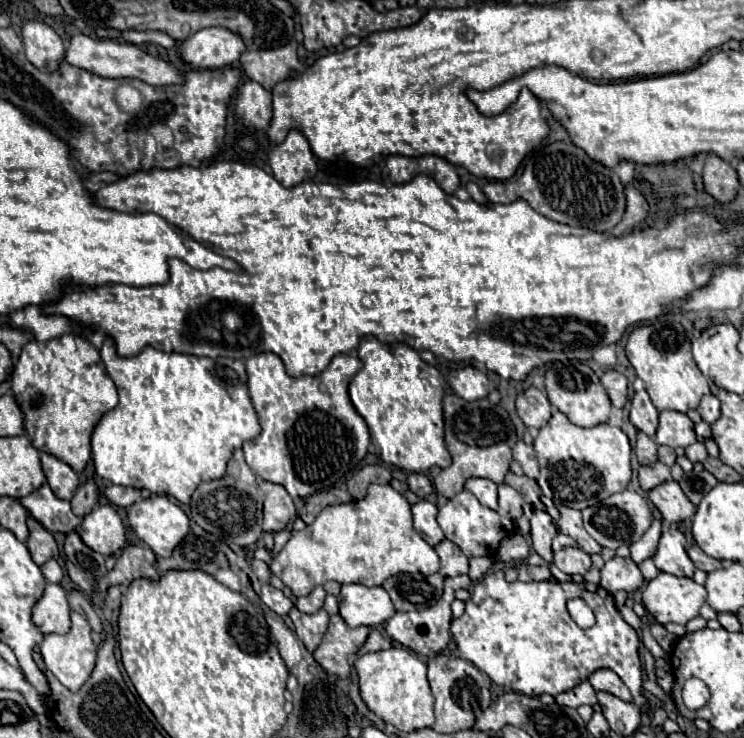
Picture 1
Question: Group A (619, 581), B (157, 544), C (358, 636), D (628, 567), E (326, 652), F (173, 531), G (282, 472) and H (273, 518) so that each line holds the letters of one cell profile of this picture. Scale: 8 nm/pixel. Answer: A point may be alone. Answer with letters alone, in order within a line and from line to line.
A D
B F
C E
G
H

